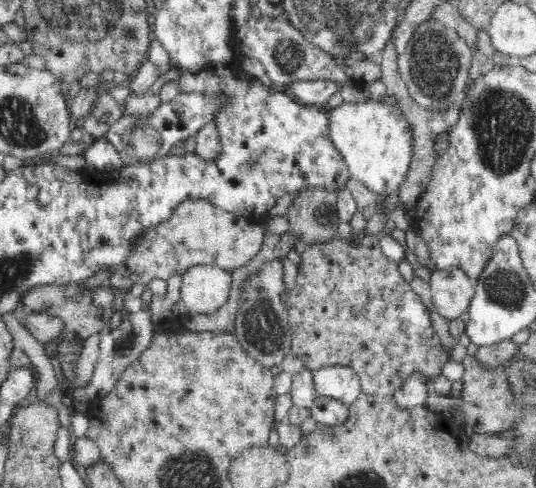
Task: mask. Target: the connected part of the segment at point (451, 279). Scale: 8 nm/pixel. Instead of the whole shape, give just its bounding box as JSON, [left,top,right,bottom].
[428,266,475,320]

